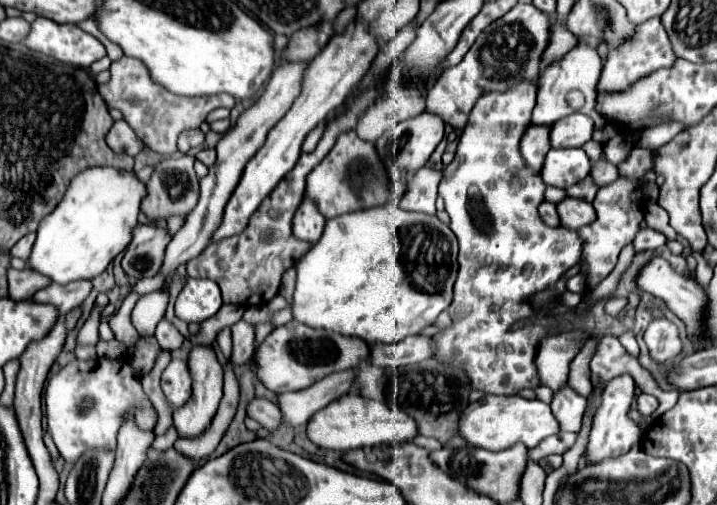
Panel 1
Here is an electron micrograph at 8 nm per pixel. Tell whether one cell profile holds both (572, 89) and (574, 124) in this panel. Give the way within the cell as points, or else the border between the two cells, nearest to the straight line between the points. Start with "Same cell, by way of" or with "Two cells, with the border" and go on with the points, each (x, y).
Two cells, with the border (552, 124), (555, 124), (557, 121), (559, 121), (559, 119), (567, 118), (569, 115), (580, 113), (591, 116), (593, 118), (594, 129)

